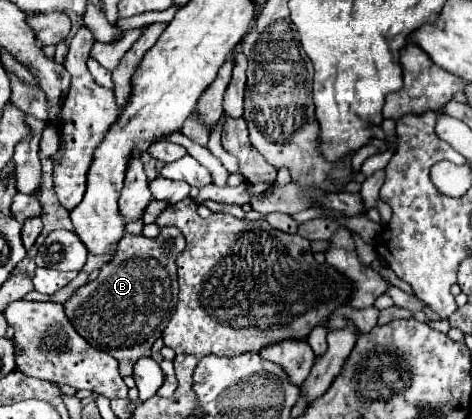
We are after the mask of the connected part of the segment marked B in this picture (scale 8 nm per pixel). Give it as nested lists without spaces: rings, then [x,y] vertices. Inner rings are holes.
[[[126,234],[116,250],[116,256],[100,268],[100,274],[94,282],[84,284],[78,288],[66,302],[66,316],[74,324],[76,332],[80,332],[82,338],[88,340],[94,348],[110,354],[112,358],[118,360],[120,364],[120,374],[122,376],[132,376],[132,366],[138,358],[150,356],[152,344],[162,336],[164,328],[168,326],[176,302],[178,302],[178,274],[176,274],[176,258],[178,258],[178,248],[174,252],[166,254],[162,252],[162,240],[158,238],[146,238],[142,234]]]

